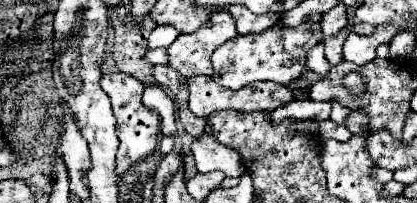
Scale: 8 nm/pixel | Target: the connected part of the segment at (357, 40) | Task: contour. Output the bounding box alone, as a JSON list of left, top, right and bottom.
[344,29,396,65]

